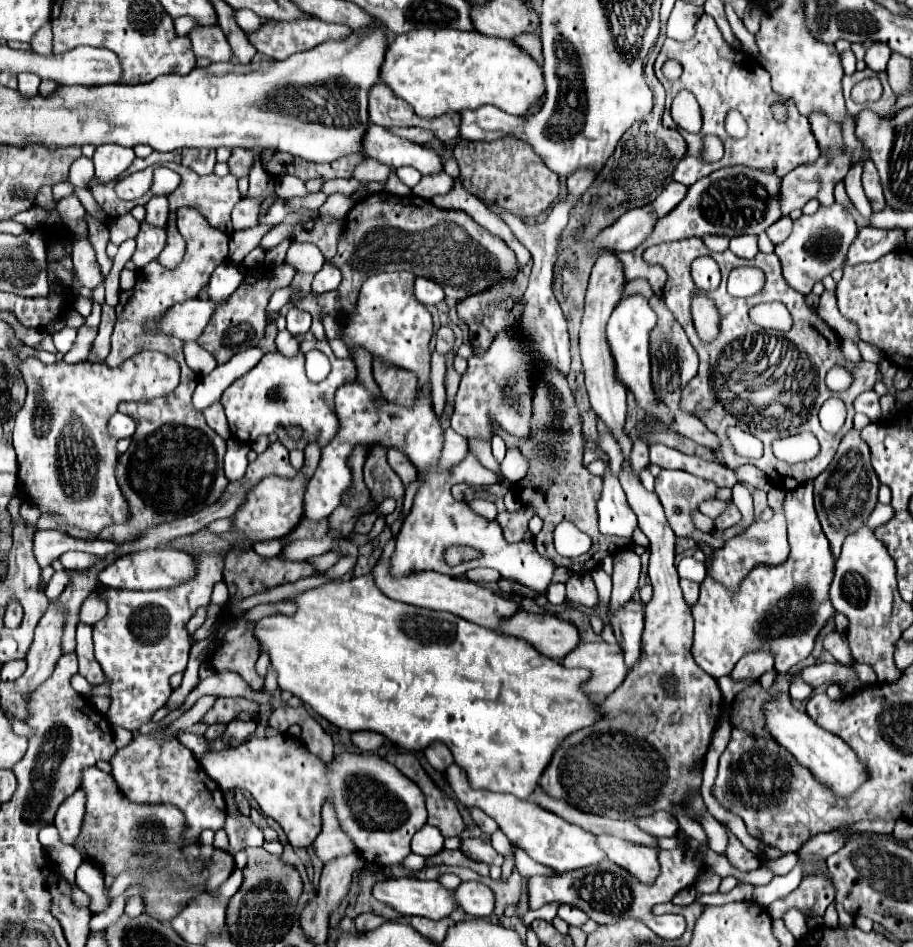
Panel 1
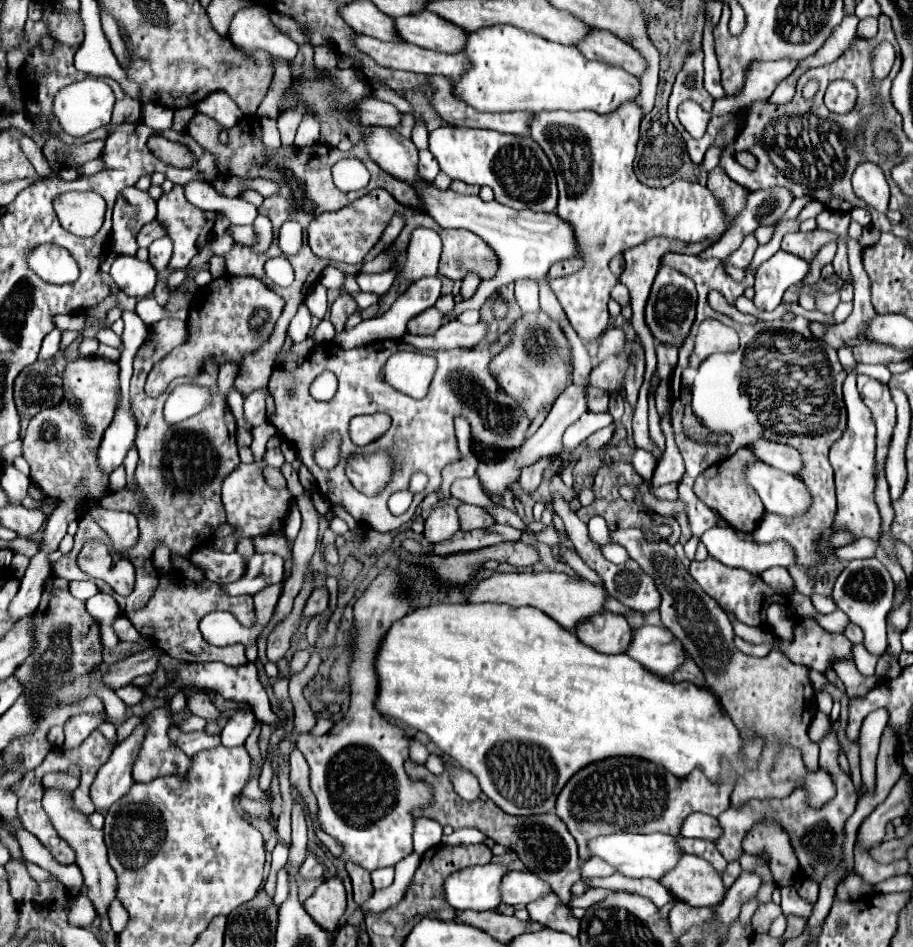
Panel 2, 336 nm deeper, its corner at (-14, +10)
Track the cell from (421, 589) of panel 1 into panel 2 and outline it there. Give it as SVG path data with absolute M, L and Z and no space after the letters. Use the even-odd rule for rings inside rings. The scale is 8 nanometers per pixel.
M494 573L488 579L478 581L470 593L468 601L470 603L506 603L510 607L522 607L530 605L552 617L558 625L562 625L568 631L576 629L576 623L592 617L594 613L602 611L606 599L606 591L586 579L574 579L564 573Z

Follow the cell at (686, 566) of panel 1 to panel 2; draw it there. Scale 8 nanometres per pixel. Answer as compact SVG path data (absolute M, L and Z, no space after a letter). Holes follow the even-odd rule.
M722 527L708 529L708 533L704 533L700 539L706 545L708 555L728 567L742 567L752 573L762 573L764 569L776 565L790 567L796 563L792 547L784 541L776 541L770 545L748 543L740 541L734 529Z

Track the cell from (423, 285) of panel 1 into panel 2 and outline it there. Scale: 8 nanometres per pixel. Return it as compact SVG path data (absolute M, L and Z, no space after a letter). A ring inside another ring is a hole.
M422 277L420 281L416 281L412 287L408 287L398 299L396 303L380 317L374 317L374 319L368 319L368 321L362 321L360 325L356 325L354 329L350 331L342 331L342 333L336 333L334 341L346 349L350 347L356 347L356 345L366 345L366 343L372 343L372 341L380 341L380 339L402 339L404 333L406 333L406 325L412 317L420 315L422 311L430 309L436 299L440 297L440 277Z

